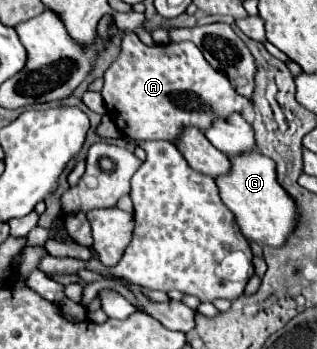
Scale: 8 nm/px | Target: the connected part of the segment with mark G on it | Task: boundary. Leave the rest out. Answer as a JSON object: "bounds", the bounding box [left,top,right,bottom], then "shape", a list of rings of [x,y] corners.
{"bounds":[216,151,296,247],"shape":[[[248,151],[242,155],[230,157],[230,171],[216,177],[216,185],[224,205],[236,215],[236,223],[246,239],[252,239],[260,245],[280,247],[296,225],[296,203],[276,181],[276,165],[270,157],[260,155],[258,151]]]}

